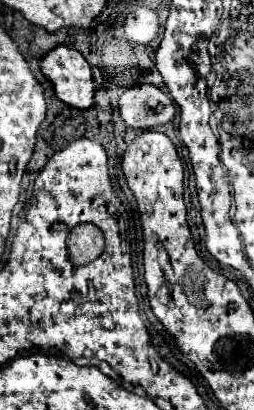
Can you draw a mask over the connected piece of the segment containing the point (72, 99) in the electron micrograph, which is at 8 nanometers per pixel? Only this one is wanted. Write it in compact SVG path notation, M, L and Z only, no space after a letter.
M58 46L40 60L42 74L54 84L58 100L84 110L94 104L94 80L90 64L70 46Z

